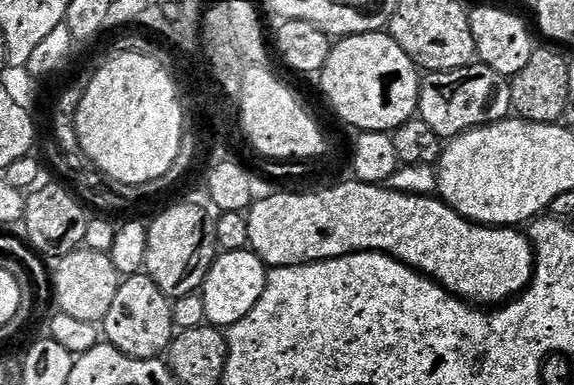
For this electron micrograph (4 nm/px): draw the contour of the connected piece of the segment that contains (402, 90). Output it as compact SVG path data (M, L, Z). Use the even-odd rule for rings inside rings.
M388 32L353 34L340 39L329 54L319 81L334 112L357 132L392 132L410 122L417 114L417 101L423 85L419 67Z

